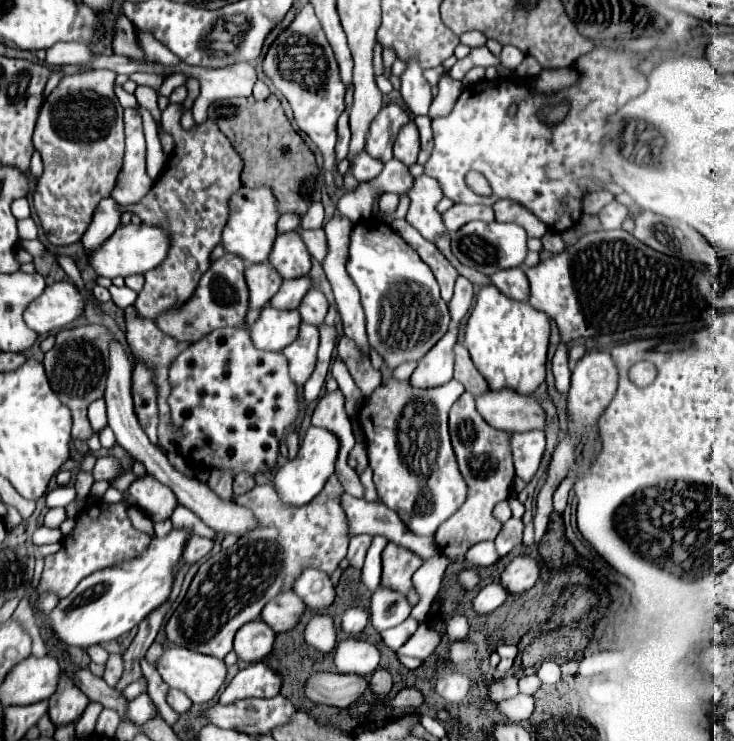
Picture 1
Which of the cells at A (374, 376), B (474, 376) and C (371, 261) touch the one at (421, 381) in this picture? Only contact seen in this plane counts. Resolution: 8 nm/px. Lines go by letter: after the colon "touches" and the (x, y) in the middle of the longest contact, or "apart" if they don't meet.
A: apart
B: touches (454, 360)
C: touches (432, 346)

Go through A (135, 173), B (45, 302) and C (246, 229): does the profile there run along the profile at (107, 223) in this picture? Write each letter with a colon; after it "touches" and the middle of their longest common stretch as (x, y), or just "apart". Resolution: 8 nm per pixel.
A: touches (115, 199)
B: apart
C: apart

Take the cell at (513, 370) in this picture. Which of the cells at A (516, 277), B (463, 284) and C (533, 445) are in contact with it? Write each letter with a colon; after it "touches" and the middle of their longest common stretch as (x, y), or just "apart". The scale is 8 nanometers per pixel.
A: touches (508, 296)
B: touches (473, 301)
C: apart

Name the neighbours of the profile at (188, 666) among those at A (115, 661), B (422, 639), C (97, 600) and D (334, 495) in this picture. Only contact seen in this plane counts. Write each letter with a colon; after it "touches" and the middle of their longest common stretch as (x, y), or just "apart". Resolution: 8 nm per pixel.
A: apart
B: apart
C: apart
D: touches (198, 652)

